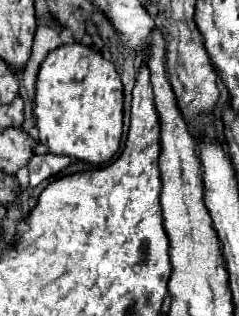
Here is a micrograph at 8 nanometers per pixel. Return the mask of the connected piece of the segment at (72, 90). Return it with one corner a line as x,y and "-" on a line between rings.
80,42
64,44
52,50
42,62
36,82
36,120
40,142
46,144
48,154
34,156
28,162
32,188
48,176
64,170
70,164
70,158
66,156
92,164
108,162
120,146
124,122
122,82
114,64
98,50

